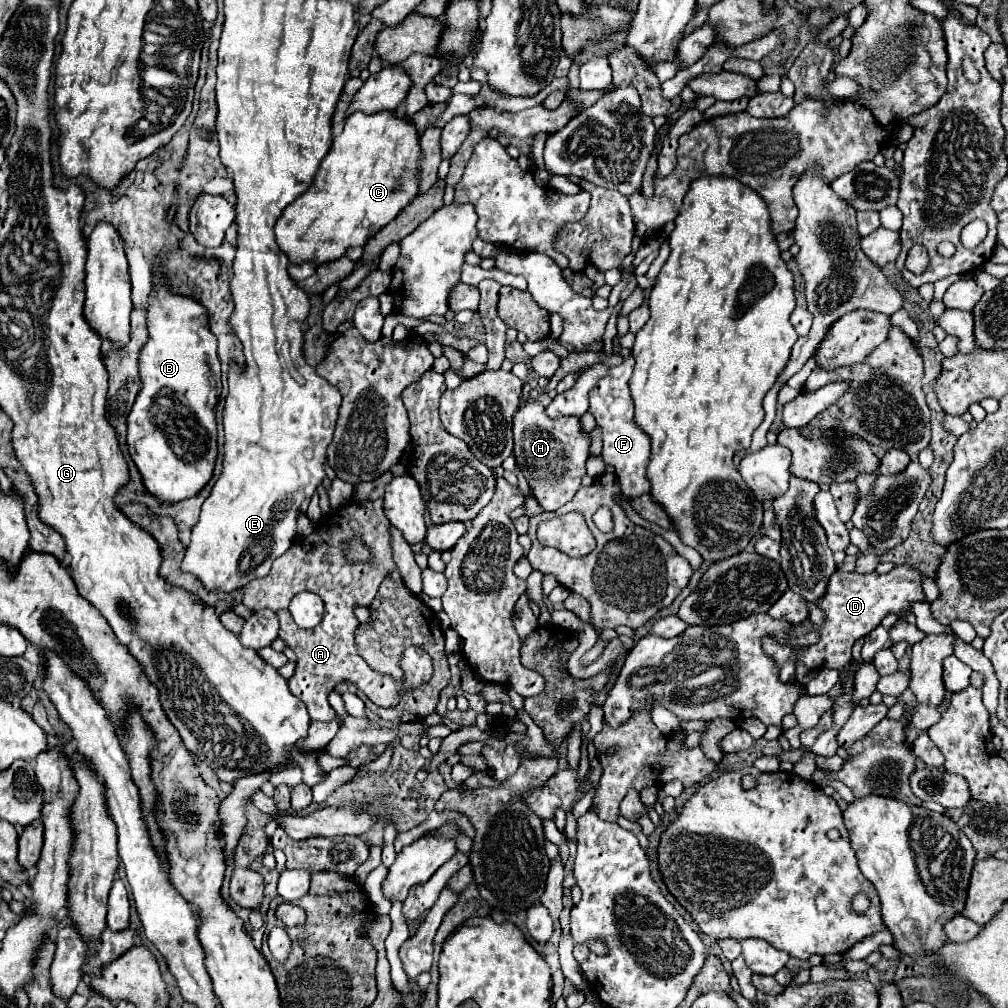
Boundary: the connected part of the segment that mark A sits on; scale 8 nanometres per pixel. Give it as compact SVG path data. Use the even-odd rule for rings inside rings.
M383 500L365 502L365 504L347 504L343 510L333 510L329 516L331 530L321 532L315 530L311 536L301 538L293 544L289 552L275 560L275 568L271 574L279 574L279 582L299 582L301 590L317 592L325 602L323 624L313 630L299 628L289 610L281 608L279 612L279 638L287 642L287 646L297 654L297 670L289 680L289 690L301 698L309 710L311 720L333 720L335 710L329 706L329 692L341 682L355 684L371 702L377 706L395 706L403 692L417 688L428 682L433 674L431 657L422 648L410 646L405 650L400 662L404 669L402 684L393 682L391 676L381 676L371 670L369 664L355 652L355 630L359 628L359 620L355 616L357 606L369 606L381 582L397 568L389 544L389 520L385 518ZM355 536L363 540L363 544L371 550L369 562L349 562L345 558L345 544L349 544ZM279 562L279 568L277 568Z

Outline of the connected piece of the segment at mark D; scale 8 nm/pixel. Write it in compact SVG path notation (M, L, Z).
M911 564L895 566L885 576L881 576L877 572L865 574L865 576L861 576L857 572L835 572L829 578L825 594L817 602L817 606L825 612L825 622L821 626L815 626L807 618L805 622L791 626L793 638L799 638L799 636L805 636L805 634L817 630L819 642L815 642L811 646L793 646L793 644L781 644L775 636L765 636L761 640L763 650L767 656L771 656L775 660L779 670L789 662L791 656L795 656L795 664L803 664L809 670L823 670L823 668L843 670L845 666L851 664L851 648L859 638L863 638L871 630L875 630L889 612L899 614L901 610L909 608L909 604L915 600L923 600L923 588L921 588L921 572Z

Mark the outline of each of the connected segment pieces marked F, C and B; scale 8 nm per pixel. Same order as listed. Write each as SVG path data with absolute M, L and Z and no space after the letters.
M629 356L623 360L623 364L611 368L611 372L597 382L597 386L589 392L589 412L595 414L597 426L601 426L603 430L603 460L615 468L623 494L637 498L643 494L651 494L651 482L647 478L647 466L651 460L651 438L643 432L641 426L635 424L635 404L629 392L633 366L635 360Z
M385 66L381 72L371 74L367 82L361 86L361 90L355 94L347 120L343 126L343 132L333 138L333 148L321 162L321 168L317 172L317 180L309 186L309 192L301 194L293 204L289 204L283 214L277 218L275 224L275 236L279 248L291 258L293 264L301 264L305 260L311 260L315 264L337 260L345 254L351 246L363 246L379 228L389 224L417 196L419 184L421 184L421 160L423 150L419 144L419 130L413 126L411 120L403 120L397 112L399 104L405 100L409 88L411 88L411 76L401 66Z
M159 276L153 282L147 302L149 340L139 356L141 390L127 416L127 448L143 476L143 484L157 498L177 502L195 496L213 476L217 458L217 424L215 406L221 396L221 366L217 358L217 338L209 330L209 318L201 302L171 290L169 282Z

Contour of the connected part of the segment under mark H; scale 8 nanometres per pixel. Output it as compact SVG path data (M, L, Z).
M525 402L513 416L513 438L517 468L527 478L539 506L551 512L567 504L577 488L581 488L581 478L587 474L585 462L589 460L591 438L581 430L581 420L577 416L549 418L545 406L539 402Z

